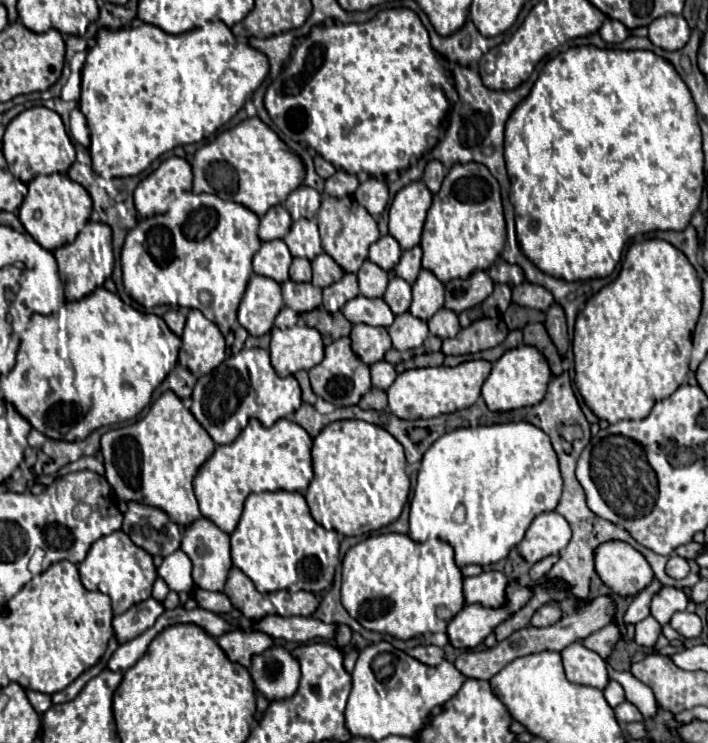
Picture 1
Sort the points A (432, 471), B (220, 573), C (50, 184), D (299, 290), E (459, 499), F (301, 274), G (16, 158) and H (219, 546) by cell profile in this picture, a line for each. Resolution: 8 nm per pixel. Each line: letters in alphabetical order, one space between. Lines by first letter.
A E
B H
C
D
F
G

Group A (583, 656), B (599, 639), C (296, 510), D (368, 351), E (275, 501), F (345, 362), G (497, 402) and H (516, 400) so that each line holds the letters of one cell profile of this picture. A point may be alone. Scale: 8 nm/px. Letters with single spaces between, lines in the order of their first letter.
A
B
C E
D
F
G H

